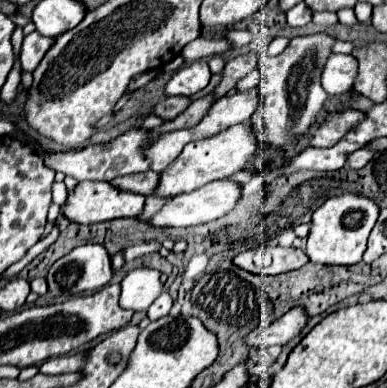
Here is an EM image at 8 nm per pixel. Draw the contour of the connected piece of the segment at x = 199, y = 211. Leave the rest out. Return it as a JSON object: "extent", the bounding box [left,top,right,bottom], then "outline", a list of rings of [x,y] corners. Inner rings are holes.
{"extent":[151,180,243,228],"outline":[[[213,180],[211,184],[205,184],[193,192],[187,192],[187,194],[179,194],[175,196],[159,214],[155,214],[151,218],[151,222],[155,226],[173,226],[173,228],[179,228],[179,226],[197,226],[197,224],[205,224],[205,222],[211,222],[211,220],[217,220],[225,214],[229,214],[237,202],[243,198],[243,184],[235,182],[235,180]]]}

